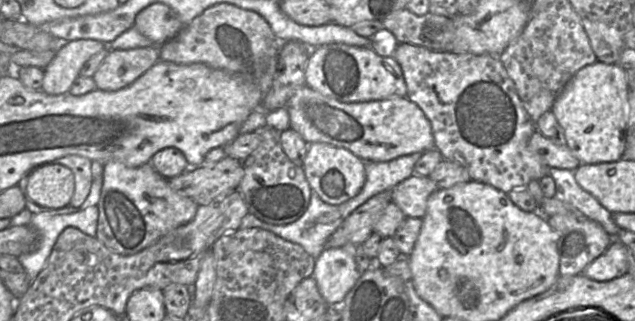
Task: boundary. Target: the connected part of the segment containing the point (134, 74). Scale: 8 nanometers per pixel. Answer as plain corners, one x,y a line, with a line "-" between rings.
159,46
109,50
92,76
96,89
117,91
137,80
159,60

